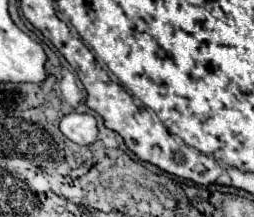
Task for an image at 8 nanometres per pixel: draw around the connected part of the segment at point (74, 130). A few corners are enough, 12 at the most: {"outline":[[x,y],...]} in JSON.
{"outline":[[70,112],[62,118],[60,130],[80,146],[98,138],[92,114]]}

